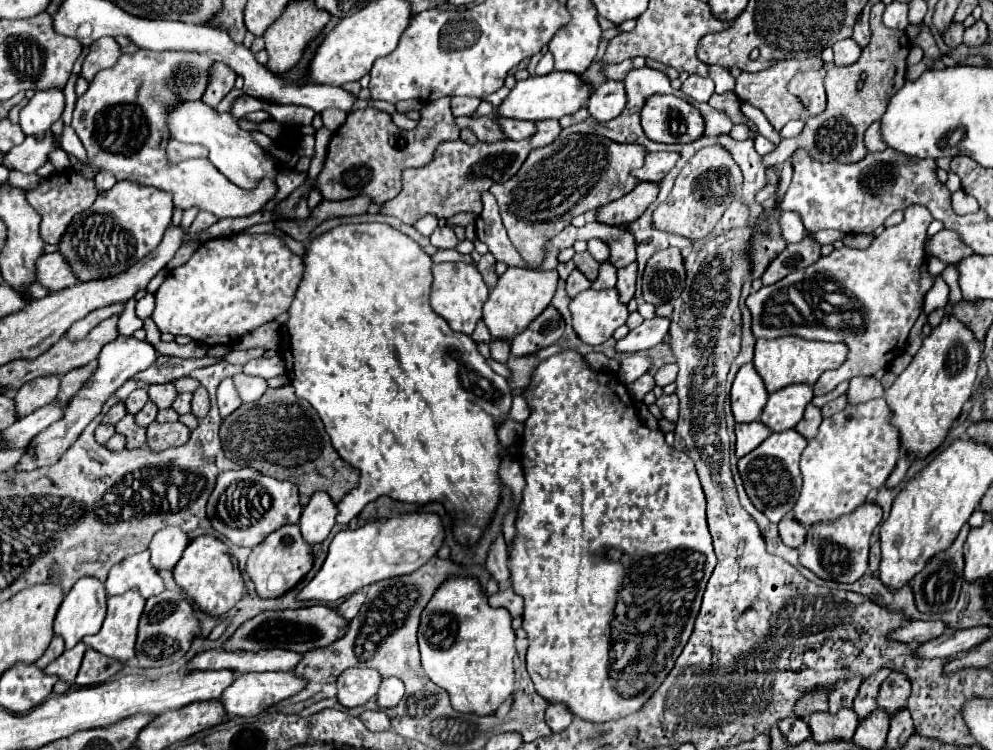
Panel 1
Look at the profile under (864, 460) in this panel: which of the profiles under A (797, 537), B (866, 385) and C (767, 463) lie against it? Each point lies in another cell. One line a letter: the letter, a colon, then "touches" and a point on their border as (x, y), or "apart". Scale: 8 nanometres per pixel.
A: touches (797, 521)
B: touches (865, 401)
C: touches (801, 477)

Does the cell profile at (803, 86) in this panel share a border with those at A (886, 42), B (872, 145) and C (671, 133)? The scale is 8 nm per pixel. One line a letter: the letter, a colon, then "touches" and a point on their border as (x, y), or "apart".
A: touches (825, 99)
B: apart
C: apart

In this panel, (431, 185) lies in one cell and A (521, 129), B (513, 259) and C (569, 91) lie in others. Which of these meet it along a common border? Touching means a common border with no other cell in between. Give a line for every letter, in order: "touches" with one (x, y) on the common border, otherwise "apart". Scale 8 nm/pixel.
A: touches (524, 138)
B: touches (481, 201)
C: touches (547, 119)

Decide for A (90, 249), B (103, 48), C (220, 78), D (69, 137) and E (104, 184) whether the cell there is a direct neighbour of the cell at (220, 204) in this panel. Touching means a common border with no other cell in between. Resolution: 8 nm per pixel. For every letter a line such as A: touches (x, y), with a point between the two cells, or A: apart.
A: touches (151, 186)
B: touches (105, 68)
C: touches (208, 82)
D: touches (81, 142)
E: touches (109, 171)

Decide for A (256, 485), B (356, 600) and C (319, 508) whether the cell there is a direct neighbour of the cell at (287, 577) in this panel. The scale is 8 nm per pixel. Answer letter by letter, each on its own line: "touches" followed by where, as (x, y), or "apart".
A: touches (273, 531)
B: apart
C: touches (303, 537)

